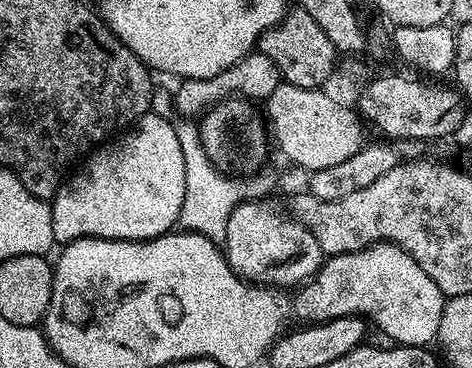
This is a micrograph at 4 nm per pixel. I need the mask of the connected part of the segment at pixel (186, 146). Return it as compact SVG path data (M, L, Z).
M180 125L177 131L186 168L185 197L177 219L178 225L184 231L201 233L215 243L226 243L228 222L233 210L245 200L266 199L265 196L274 190L279 176L265 166L258 170L240 172L236 178L229 179L220 173L222 171L208 155L196 127Z

